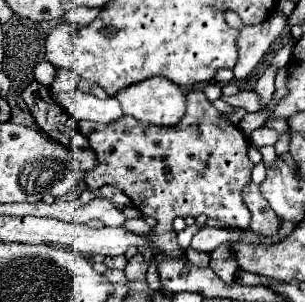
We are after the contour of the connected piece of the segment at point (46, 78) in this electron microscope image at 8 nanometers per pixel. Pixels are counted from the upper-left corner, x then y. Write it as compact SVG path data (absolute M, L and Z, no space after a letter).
M40 61L40 63L34 67L34 77L40 79L42 85L50 87L50 83L54 81L54 71L56 71L56 69L54 69L52 63L48 63L48 61Z

